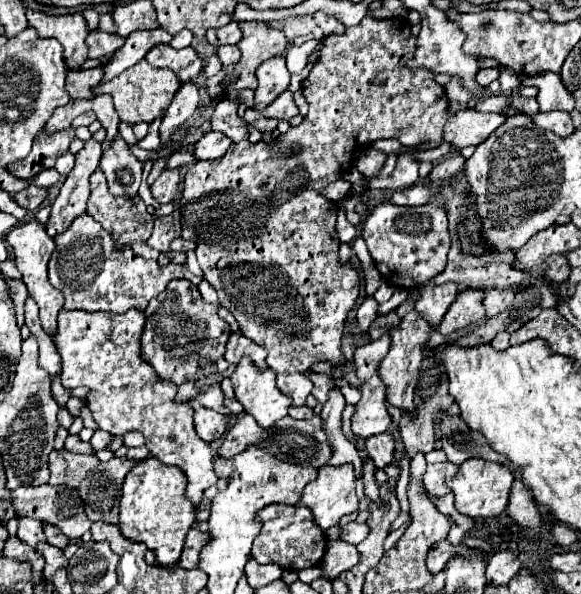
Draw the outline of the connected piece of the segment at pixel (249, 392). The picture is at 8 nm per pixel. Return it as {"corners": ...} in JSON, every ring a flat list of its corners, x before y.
{"corners":[[248,359,236,367,236,373,230,377,236,399,244,405,246,413,254,415,260,427,274,427,276,421,288,415,292,399,276,387,276,373,272,369,258,371]]}

